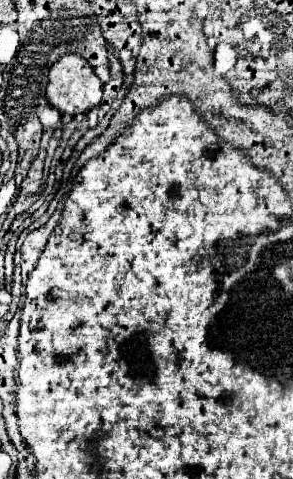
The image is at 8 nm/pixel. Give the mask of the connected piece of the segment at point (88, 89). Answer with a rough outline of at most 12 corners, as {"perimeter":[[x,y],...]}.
{"perimeter":[[78,55],[60,57],[46,99],[60,113],[102,101],[102,81]]}

